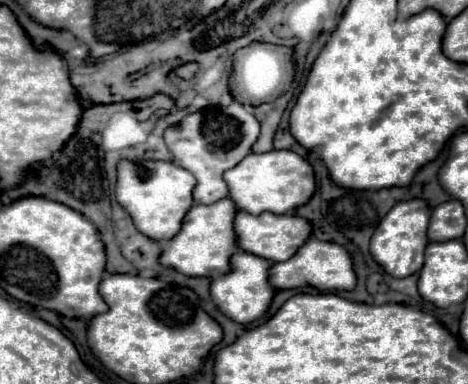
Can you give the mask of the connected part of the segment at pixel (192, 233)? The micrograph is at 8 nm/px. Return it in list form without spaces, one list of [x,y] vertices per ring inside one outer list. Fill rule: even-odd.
[[[229,197],[211,203],[211,205],[193,205],[181,221],[181,229],[159,255],[159,263],[163,267],[171,267],[183,275],[191,277],[213,277],[229,271],[231,253],[237,249],[235,233],[233,233],[233,217],[237,207]]]

